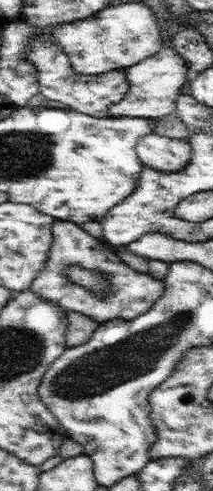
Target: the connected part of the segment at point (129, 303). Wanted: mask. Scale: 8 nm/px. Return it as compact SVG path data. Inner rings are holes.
M58 220L55 223L54 248L49 267L37 278L31 288L46 300L58 303L68 311L82 312L102 324L118 318L138 319L142 314L150 312L164 297L167 283L150 273L140 273L132 269L108 244L104 243L102 238L94 237L92 233L82 229L79 223ZM72 266L82 266L106 274L111 283L108 297L98 297L90 288L77 284L70 277Z

